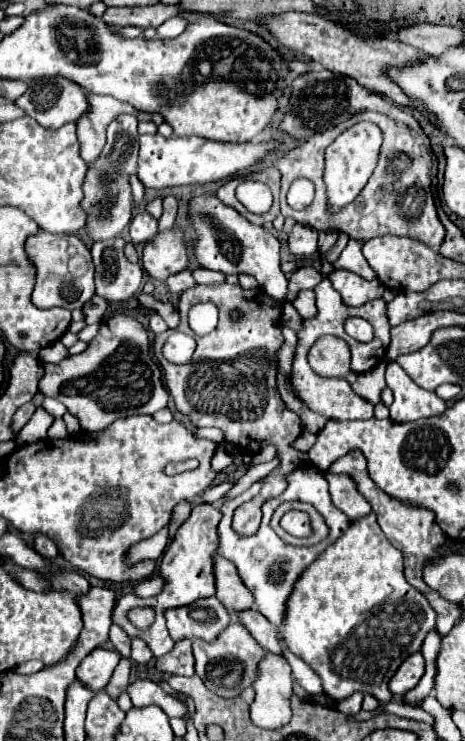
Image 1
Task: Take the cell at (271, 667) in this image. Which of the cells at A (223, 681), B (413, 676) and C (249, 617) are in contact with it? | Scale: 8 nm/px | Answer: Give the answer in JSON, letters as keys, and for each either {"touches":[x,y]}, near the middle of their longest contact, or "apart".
{"A":{"touches":[258,669]},"B":"apart","C":{"touches":[275,653]}}

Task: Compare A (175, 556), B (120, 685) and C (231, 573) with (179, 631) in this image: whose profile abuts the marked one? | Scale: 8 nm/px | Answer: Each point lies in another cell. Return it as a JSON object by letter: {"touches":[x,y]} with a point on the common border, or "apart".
{"A":{"touches":[180,606]},"B":"apart","C":{"touches":[223,605]}}

